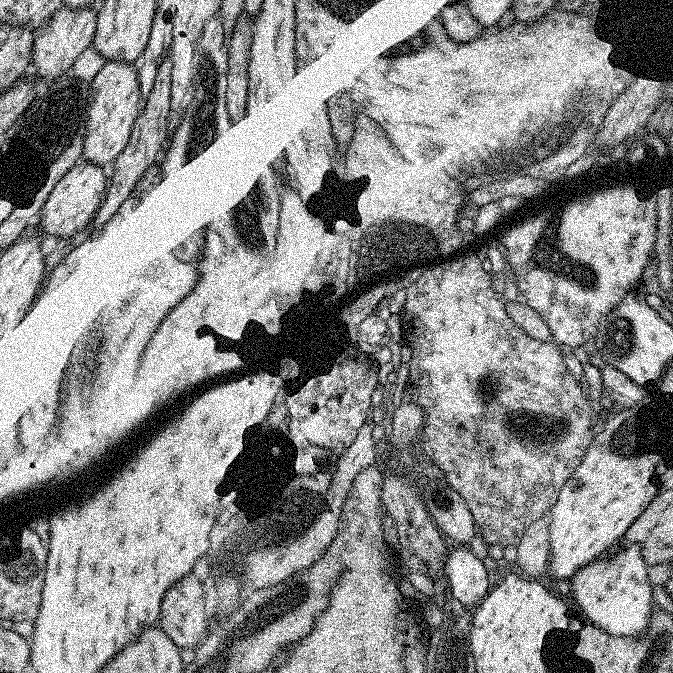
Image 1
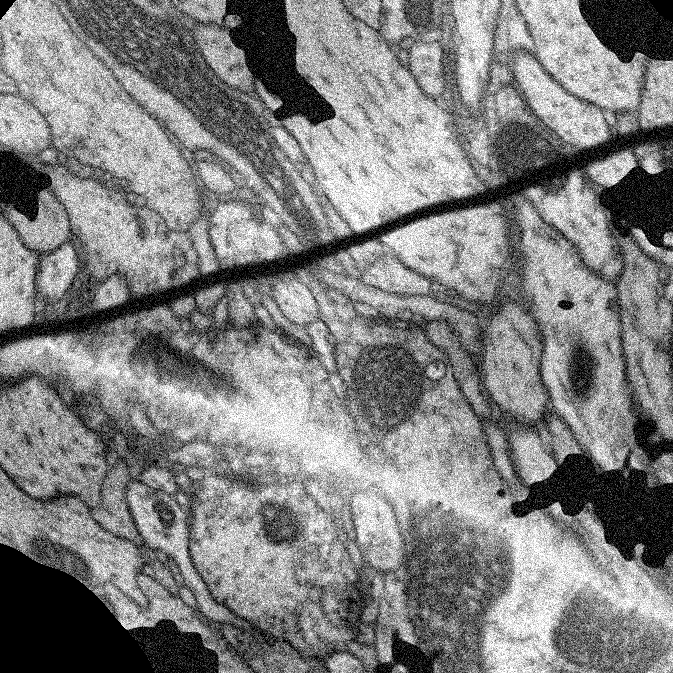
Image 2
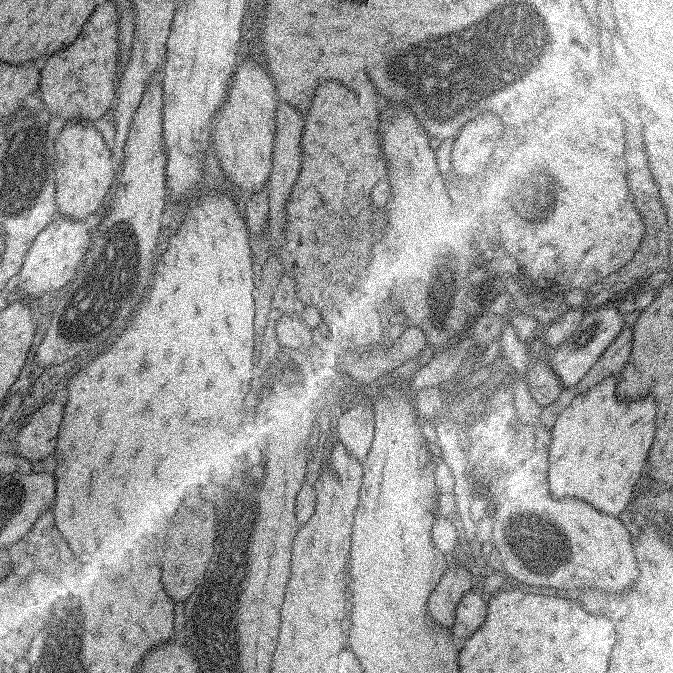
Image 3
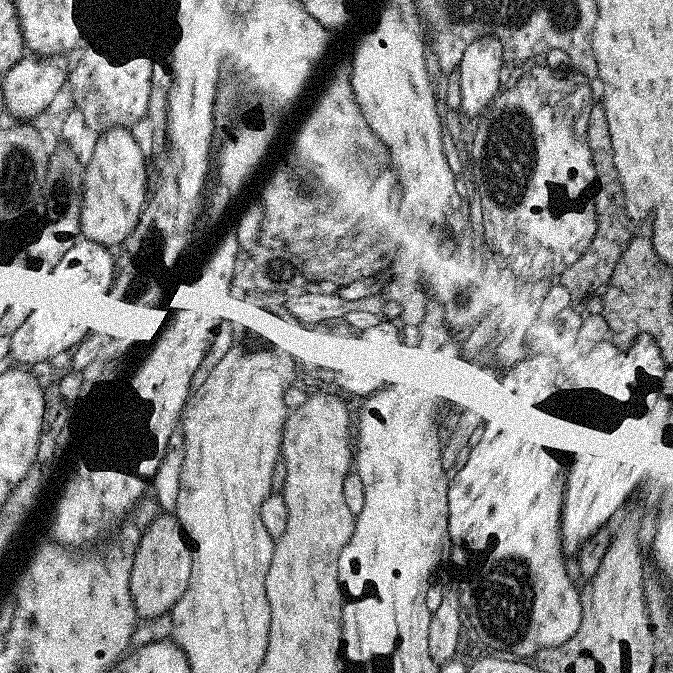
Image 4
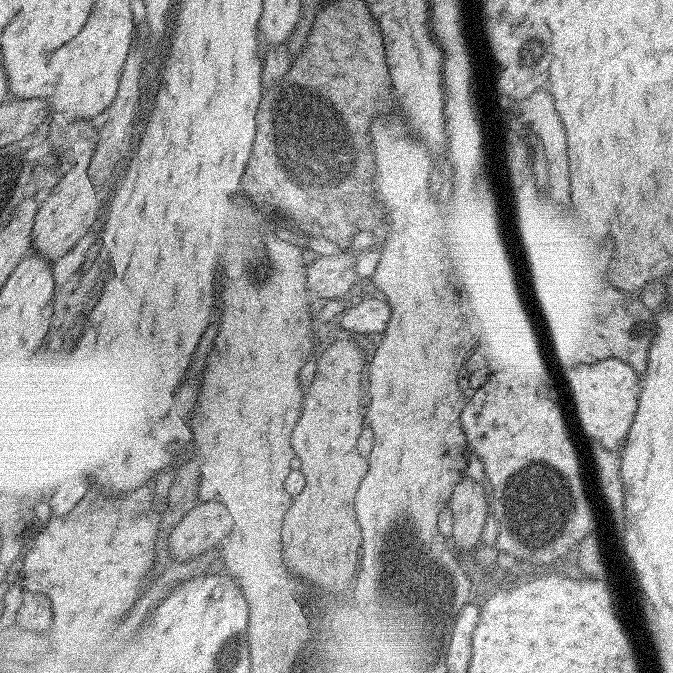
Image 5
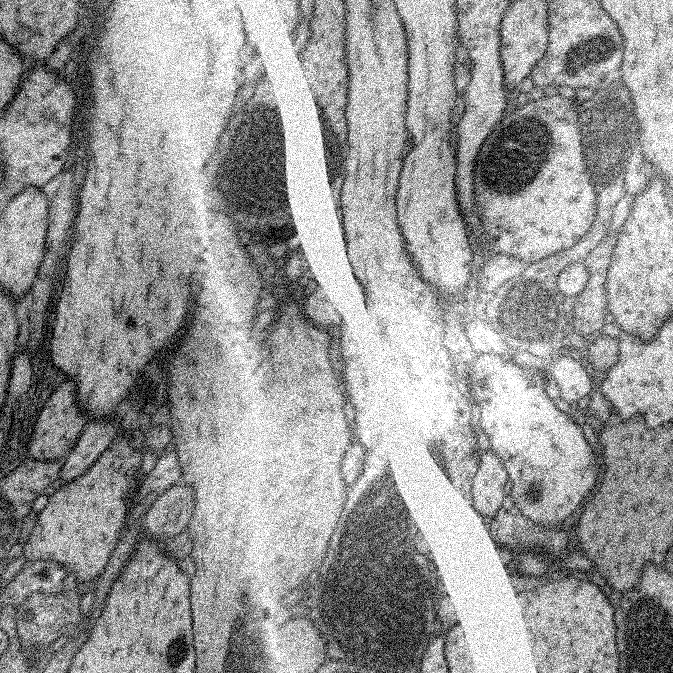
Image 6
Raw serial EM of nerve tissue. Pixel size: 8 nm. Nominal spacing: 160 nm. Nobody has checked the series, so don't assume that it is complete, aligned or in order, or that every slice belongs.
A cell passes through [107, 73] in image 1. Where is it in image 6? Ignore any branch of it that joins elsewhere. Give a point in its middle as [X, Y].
[15, 253]

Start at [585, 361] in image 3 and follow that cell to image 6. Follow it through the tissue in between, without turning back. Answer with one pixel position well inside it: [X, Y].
[568, 373]

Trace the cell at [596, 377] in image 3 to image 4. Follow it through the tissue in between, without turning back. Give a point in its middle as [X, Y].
[592, 330]

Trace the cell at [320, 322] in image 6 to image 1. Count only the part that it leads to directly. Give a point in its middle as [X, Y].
[372, 330]

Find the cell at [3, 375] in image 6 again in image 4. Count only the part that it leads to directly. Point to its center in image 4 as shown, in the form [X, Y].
[85, 279]

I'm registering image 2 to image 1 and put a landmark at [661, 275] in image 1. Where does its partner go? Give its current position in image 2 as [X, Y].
[176, 592]

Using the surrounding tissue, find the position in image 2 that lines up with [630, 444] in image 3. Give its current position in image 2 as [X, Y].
[42, 491]

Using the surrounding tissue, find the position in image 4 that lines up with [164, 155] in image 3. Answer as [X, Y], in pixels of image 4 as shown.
[211, 145]

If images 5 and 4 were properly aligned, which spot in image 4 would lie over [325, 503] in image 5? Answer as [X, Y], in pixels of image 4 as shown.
[305, 557]

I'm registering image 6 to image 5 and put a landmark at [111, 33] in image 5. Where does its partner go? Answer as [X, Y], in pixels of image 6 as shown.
[61, 89]

